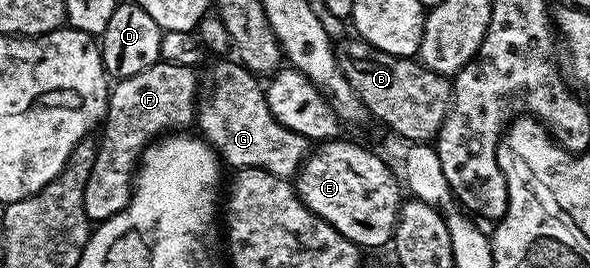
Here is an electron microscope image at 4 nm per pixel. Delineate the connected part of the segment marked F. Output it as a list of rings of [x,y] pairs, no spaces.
[[[162,61],[143,69],[143,73],[135,73],[135,77],[112,84],[105,118],[99,127],[95,165],[83,189],[83,209],[89,220],[109,219],[129,204],[145,148],[166,133],[180,132],[194,122],[199,102],[197,73],[192,67]]]

